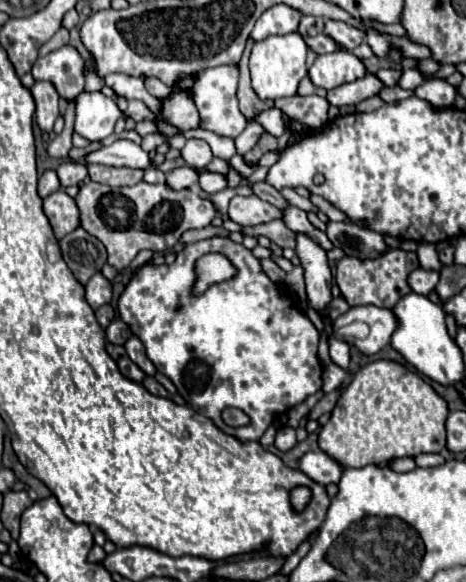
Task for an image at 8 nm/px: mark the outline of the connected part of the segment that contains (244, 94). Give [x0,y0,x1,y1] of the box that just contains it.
[237,39,267,119]

